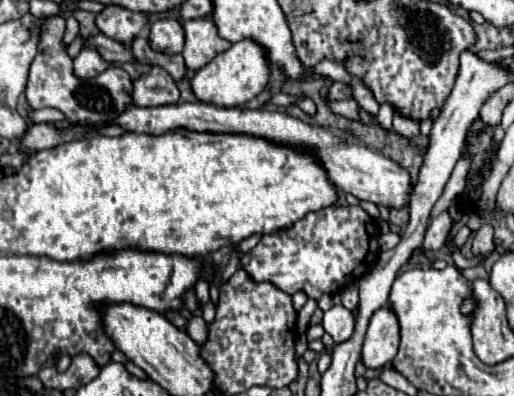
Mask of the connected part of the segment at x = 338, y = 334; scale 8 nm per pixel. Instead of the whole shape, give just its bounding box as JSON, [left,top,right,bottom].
[322,305,354,343]

